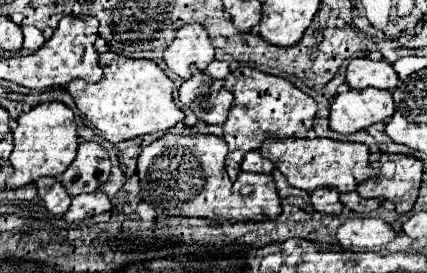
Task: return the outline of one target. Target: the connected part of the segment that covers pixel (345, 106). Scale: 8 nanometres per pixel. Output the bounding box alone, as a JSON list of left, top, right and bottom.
[330,89,394,133]

